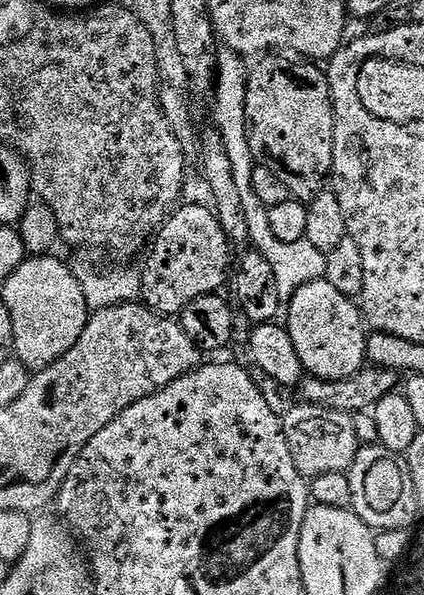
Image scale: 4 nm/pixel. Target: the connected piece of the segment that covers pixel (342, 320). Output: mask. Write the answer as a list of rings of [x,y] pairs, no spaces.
[[[323,277],[309,280],[288,296],[289,316],[283,319],[299,353],[302,368],[315,379],[345,379],[366,366],[361,308]]]

